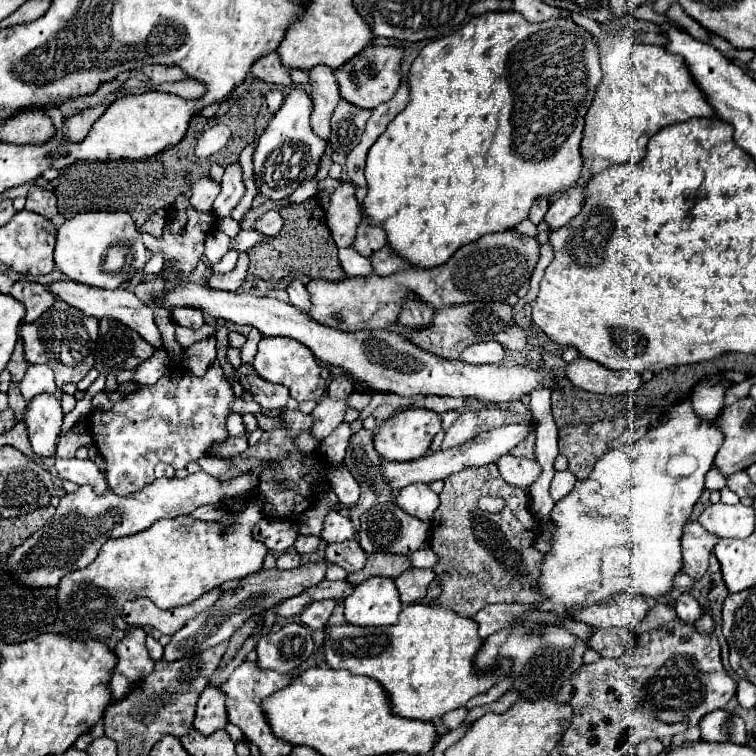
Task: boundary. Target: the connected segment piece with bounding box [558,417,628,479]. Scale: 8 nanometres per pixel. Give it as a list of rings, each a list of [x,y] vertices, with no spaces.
[[[612,417],[592,425],[572,425],[560,431],[560,453],[568,459],[568,469],[586,479],[596,461],[608,451],[610,439],[616,439],[628,431],[626,417]]]

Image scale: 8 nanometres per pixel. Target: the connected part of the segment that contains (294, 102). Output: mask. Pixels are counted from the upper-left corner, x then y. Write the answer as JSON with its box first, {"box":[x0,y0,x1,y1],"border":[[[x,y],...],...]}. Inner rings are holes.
{"box":[252,89,326,201],"border":[[[292,89],[280,111],[268,121],[264,133],[256,139],[256,149],[252,153],[254,181],[264,197],[274,201],[286,199],[304,179],[314,179],[318,161],[326,151],[326,141],[312,133],[310,113],[310,97],[304,93],[304,89]]]}

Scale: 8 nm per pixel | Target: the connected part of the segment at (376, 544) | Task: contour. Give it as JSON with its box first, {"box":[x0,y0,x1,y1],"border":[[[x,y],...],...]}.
{"box":[358,503,430,555],"border":[[[380,503],[368,509],[360,517],[360,533],[358,541],[366,553],[402,553],[410,555],[430,541],[430,521],[420,521],[412,515],[406,515],[396,503]]]}

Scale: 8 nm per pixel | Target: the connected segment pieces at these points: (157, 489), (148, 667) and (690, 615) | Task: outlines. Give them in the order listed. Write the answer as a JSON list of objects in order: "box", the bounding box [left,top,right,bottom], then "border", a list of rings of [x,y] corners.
[{"box":[8,471,256,587],"border":[[[198,471],[194,475],[188,475],[186,479],[156,479],[154,483],[150,483],[148,487],[144,487],[142,491],[136,491],[132,495],[120,497],[116,495],[110,487],[108,491],[104,491],[104,495],[96,495],[96,491],[92,491],[92,487],[84,485],[78,487],[78,491],[74,493],[66,493],[60,497],[60,505],[56,507],[56,517],[50,519],[40,531],[36,531],[28,541],[24,541],[20,547],[16,547],[12,551],[12,555],[8,557],[8,565],[12,569],[12,573],[20,573],[18,581],[26,587],[56,587],[60,583],[60,579],[72,571],[84,569],[88,567],[104,541],[112,539],[112,537],[128,537],[128,535],[136,535],[148,527],[152,527],[158,519],[164,517],[180,517],[180,515],[190,515],[194,509],[198,509],[200,505],[206,503],[220,503],[224,497],[236,497],[236,495],[244,495],[248,491],[252,491],[256,487],[256,477],[254,475],[240,475],[228,483],[220,483],[216,477]]]},{"box":[114,628,154,683],"border":[[[133,628],[114,649],[118,655],[116,671],[132,679],[134,683],[142,681],[154,669],[154,661],[146,651],[146,636],[142,629]]]},{"box":[674,593,702,623],"border":[[[684,593],[684,595],[678,597],[674,609],[676,609],[676,615],[678,615],[682,621],[686,621],[686,623],[694,623],[694,621],[700,619],[700,615],[702,615],[700,603],[698,603],[692,595],[688,595],[688,593]]]}]

